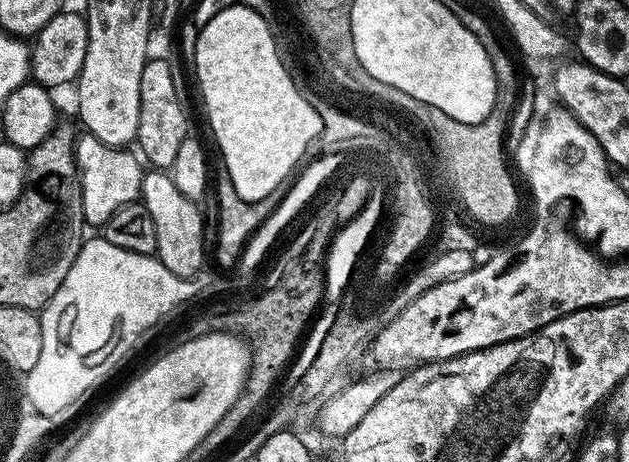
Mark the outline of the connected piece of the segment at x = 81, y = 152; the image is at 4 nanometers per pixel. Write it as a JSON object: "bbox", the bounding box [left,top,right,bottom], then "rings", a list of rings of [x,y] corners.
{"bbox":[74,133,144,228],"rings":[[[87,133],[75,141],[74,155],[82,189],[82,216],[87,227],[100,228],[112,216],[112,212],[124,208],[130,202],[139,201],[144,166],[139,155],[130,152],[126,148],[104,144],[96,140],[96,136]]]}

